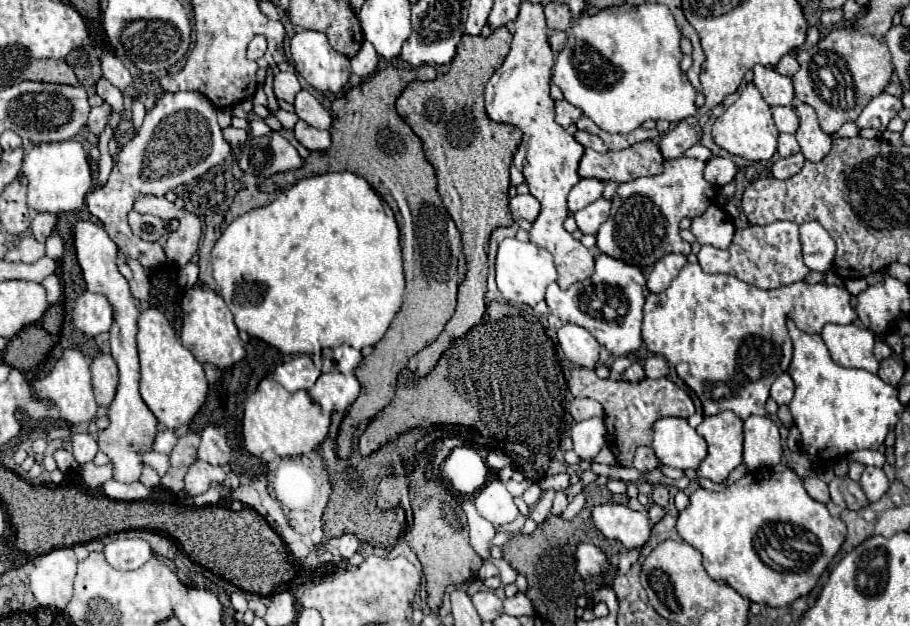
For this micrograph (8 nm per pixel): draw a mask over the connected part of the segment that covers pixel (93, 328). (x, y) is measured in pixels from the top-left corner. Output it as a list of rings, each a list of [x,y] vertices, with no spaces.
[[[86,291],[76,299],[72,321],[80,331],[96,337],[110,331],[110,325],[114,321],[114,309],[104,295],[88,295]]]

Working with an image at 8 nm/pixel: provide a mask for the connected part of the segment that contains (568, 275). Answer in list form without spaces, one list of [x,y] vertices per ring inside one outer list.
[[[522,1],[510,53],[486,83],[486,113],[492,121],[510,123],[522,131],[522,141],[514,153],[514,165],[524,173],[530,193],[542,205],[542,211],[530,229],[530,243],[548,249],[554,255],[558,285],[560,289],[568,289],[572,283],[592,275],[594,253],[564,229],[564,219],[568,217],[566,197],[580,181],[578,163],[584,147],[554,121],[554,101],[550,97],[552,65],[554,53],[548,45],[548,27],[542,5]]]

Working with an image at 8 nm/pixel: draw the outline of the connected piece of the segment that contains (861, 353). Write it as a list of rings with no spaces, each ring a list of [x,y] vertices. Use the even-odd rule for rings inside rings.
[[[856,323],[826,325],[822,329],[822,339],[838,365],[878,373],[878,361],[872,353],[874,335],[870,329],[864,329]]]

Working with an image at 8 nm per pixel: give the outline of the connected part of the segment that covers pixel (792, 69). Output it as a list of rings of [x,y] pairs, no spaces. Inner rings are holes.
[[[784,55],[778,65],[776,65],[776,71],[780,75],[786,75],[786,77],[792,77],[796,71],[798,71],[798,61],[792,57],[792,55]]]

